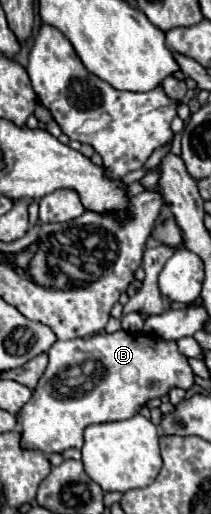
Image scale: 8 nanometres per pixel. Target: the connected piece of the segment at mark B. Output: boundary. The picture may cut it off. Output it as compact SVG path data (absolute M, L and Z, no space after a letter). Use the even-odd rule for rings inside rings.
M118 330L114 334L104 332L90 338L74 338L66 342L58 340L48 350L48 356L50 364L38 382L34 396L18 414L18 422L22 426L22 446L42 450L44 454L82 448L82 434L86 426L128 420L136 416L150 400L168 396L174 388L190 390L194 386L194 372L188 358L178 350L176 342L154 338L144 332L130 334ZM70 356L82 356L82 360L70 360ZM88 358L100 362L106 368L106 376L98 380L92 390L62 390L62 384L58 384L60 374L64 374L68 368L80 366Z

